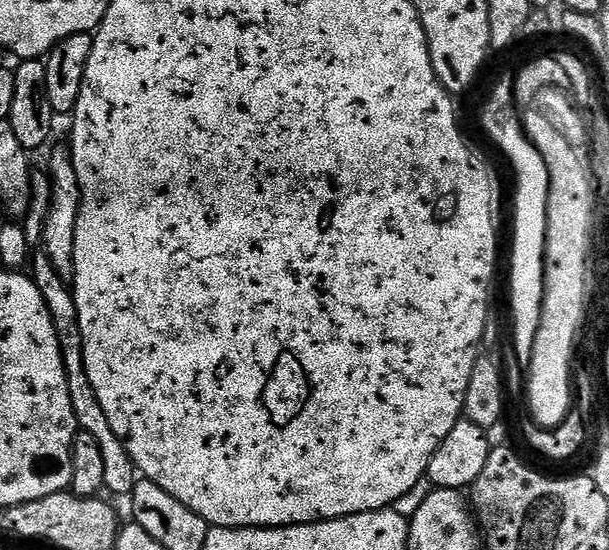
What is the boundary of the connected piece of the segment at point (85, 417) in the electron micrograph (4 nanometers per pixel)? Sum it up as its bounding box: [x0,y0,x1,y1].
[32,253,140,497]

